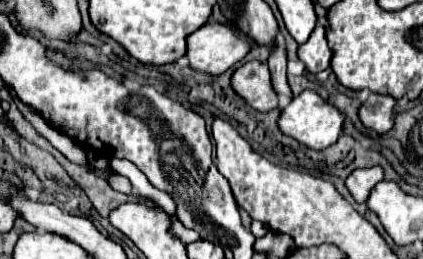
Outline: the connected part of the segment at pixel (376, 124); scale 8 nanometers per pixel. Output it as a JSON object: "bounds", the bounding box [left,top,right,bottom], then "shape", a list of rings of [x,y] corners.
{"bounds":[358,94,396,134],"shape":[[[370,94],[368,100],[360,106],[358,116],[366,128],[374,130],[376,134],[386,134],[394,124],[394,104],[396,100],[390,96]]]}

